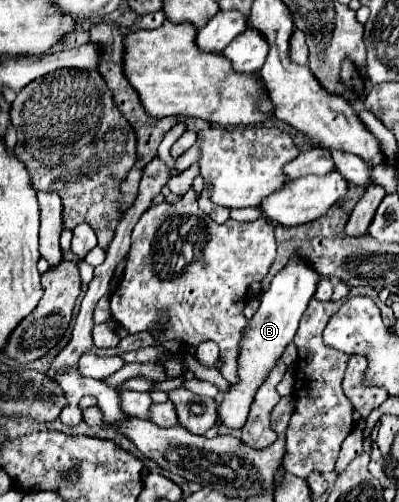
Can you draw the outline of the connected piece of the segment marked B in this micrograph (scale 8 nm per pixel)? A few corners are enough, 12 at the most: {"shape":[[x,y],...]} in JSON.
{"shape":[[293,254],[249,320],[239,382],[219,406],[245,424],[321,278]]}

